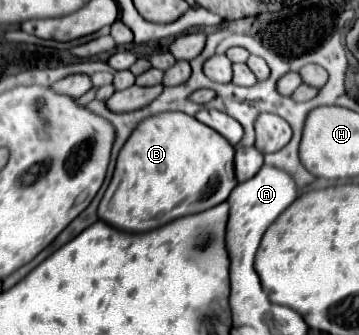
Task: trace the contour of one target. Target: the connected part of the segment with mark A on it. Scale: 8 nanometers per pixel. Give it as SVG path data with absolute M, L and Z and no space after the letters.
M263 166L251 180L241 182L233 188L229 196L229 224L227 224L227 250L231 258L231 312L255 312L259 306L273 306L261 288L261 280L253 268L255 252L265 230L275 222L275 218L297 198L297 186L289 174Z

